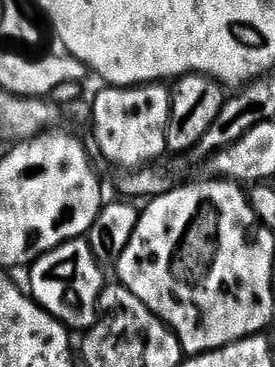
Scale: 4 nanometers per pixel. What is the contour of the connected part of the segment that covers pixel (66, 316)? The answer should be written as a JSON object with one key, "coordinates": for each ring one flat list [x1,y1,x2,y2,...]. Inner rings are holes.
{"coordinates":[[77,238,71,242,60,244,56,248,52,248,52,252,48,252,44,256,40,256,29,267,30,286,28,285,28,293,39,306,43,306,45,310,56,320,63,322,71,331,85,332,91,330,98,322,98,301,100,300,100,292,103,286,107,285,108,278,105,278,104,267,98,263,96,256,92,252,89,241,86,238]]}

